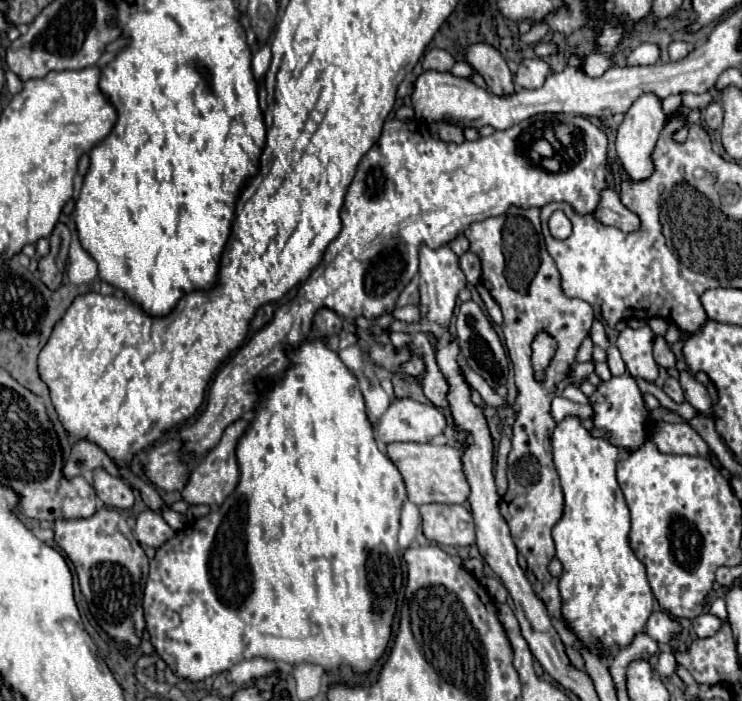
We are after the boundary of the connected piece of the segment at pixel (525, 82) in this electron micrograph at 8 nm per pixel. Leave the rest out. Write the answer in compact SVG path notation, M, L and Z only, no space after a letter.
M538 57L524 59L514 75L514 83L524 89L536 89L544 83L548 73L550 73L550 67L542 59L538 59Z

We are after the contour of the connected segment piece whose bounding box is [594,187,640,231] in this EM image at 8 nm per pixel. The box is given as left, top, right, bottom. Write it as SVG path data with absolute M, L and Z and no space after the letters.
M608 187L600 191L600 203L594 211L594 217L604 225L618 227L620 231L636 231L640 227L640 219L632 211L628 211L620 203L618 193Z

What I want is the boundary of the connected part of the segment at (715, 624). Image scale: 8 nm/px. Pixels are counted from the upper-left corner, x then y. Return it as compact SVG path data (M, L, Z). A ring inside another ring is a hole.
M710 613L696 617L694 623L692 623L692 627L694 627L694 631L696 631L696 635L698 635L700 639L704 639L704 637L712 637L712 635L720 629L720 625L722 625L722 621L720 621L718 617L710 615Z

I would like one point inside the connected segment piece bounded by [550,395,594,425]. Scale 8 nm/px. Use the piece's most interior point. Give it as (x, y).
(559, 408)

